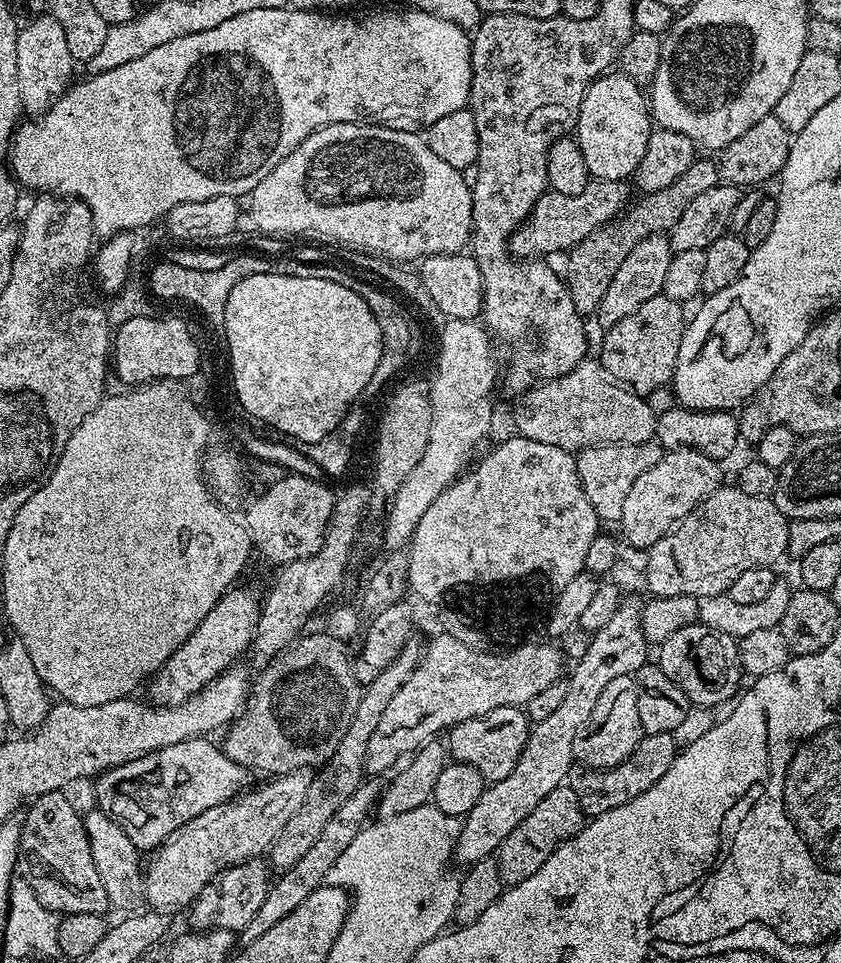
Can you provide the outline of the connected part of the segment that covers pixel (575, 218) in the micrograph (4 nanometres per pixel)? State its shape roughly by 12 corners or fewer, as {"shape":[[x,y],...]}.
{"shape":[[628,180],[544,191],[512,233],[521,260],[567,253],[629,203]]}

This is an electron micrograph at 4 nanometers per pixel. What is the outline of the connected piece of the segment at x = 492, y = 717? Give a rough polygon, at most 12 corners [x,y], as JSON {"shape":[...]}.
{"shape":[[511,704],[455,724],[446,748],[488,784],[514,770],[527,711]]}

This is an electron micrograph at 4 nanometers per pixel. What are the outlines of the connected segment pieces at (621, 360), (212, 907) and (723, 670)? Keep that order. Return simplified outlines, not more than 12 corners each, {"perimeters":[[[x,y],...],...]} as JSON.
{"perimeters":[[[661,294],[603,333],[598,359],[644,394],[671,385],[686,327]],[[263,859],[222,870],[186,915],[197,932],[239,934],[270,887]],[[697,622],[659,645],[662,674],[711,710],[741,691],[735,636]]]}

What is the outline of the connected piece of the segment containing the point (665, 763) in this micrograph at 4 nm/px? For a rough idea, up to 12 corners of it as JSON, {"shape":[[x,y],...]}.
{"shape":[[673,733],[641,735],[618,766],[573,766],[585,817],[646,794],[674,762]]}

